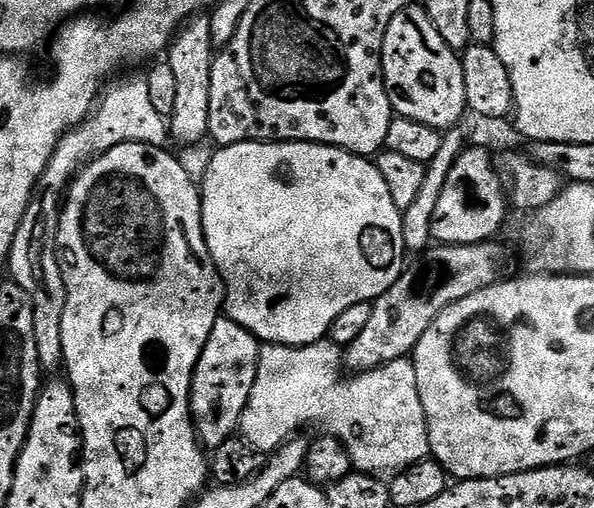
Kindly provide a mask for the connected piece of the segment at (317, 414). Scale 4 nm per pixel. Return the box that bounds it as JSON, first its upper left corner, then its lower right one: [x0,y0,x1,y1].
[239,338,429,478]

